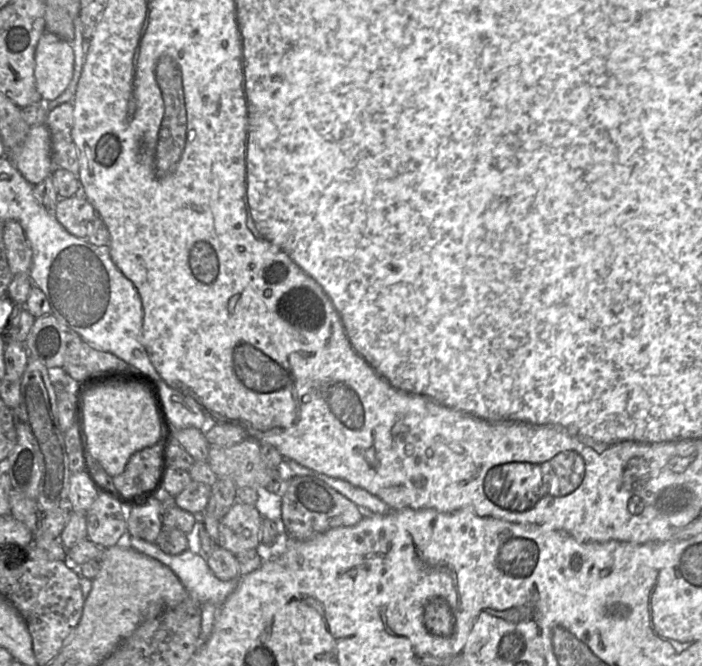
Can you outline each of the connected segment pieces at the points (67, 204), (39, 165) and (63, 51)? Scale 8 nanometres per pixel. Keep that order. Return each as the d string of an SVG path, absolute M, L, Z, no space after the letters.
M83 193L69 198L60 198L54 209L54 215L64 228L82 239L88 239L90 225L98 216L94 206Z
M46 123L30 127L23 143L8 152L12 164L33 185L50 176L55 168L51 134Z
M45 31L36 48L35 79L44 101L60 96L74 73L75 54L71 42Z

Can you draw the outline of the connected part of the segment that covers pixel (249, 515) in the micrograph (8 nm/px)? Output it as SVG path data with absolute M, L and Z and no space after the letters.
M236 501L220 519L218 545L234 555L257 548L260 542L262 516L255 505Z

